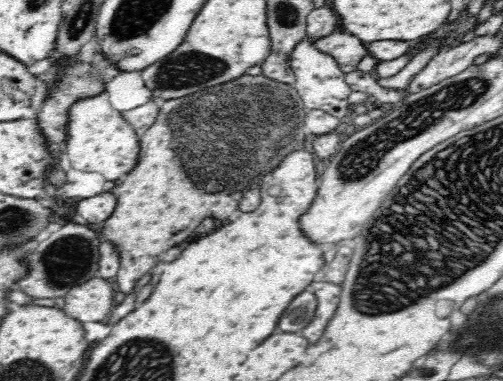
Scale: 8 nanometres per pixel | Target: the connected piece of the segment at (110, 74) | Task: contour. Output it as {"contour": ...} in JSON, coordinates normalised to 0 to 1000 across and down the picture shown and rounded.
{"contour":[[[193,136],[185,163],[181,168],[165,168],[165,163],[141,163],[141,157],[129,157],[125,163],[125,194],[121,205],[101,226],[101,252],[85,262],[82,273],[82,294],[74,299],[74,320],[78,320],[78,341],[82,352],[89,357],[89,378],[97,383],[109,425],[105,425],[105,441],[93,451],[93,478],[105,483],[105,493],[121,493],[121,483],[129,478],[133,467],[133,449],[121,438],[117,415],[127,402],[125,388],[131,388],[129,362],[133,362],[133,346],[125,331],[137,325],[137,291],[133,283],[141,283],[153,262],[171,260],[177,255],[193,252],[201,241],[211,241],[209,215],[221,215],[233,197],[239,197],[247,184],[233,178],[223,157],[207,136]]]}

